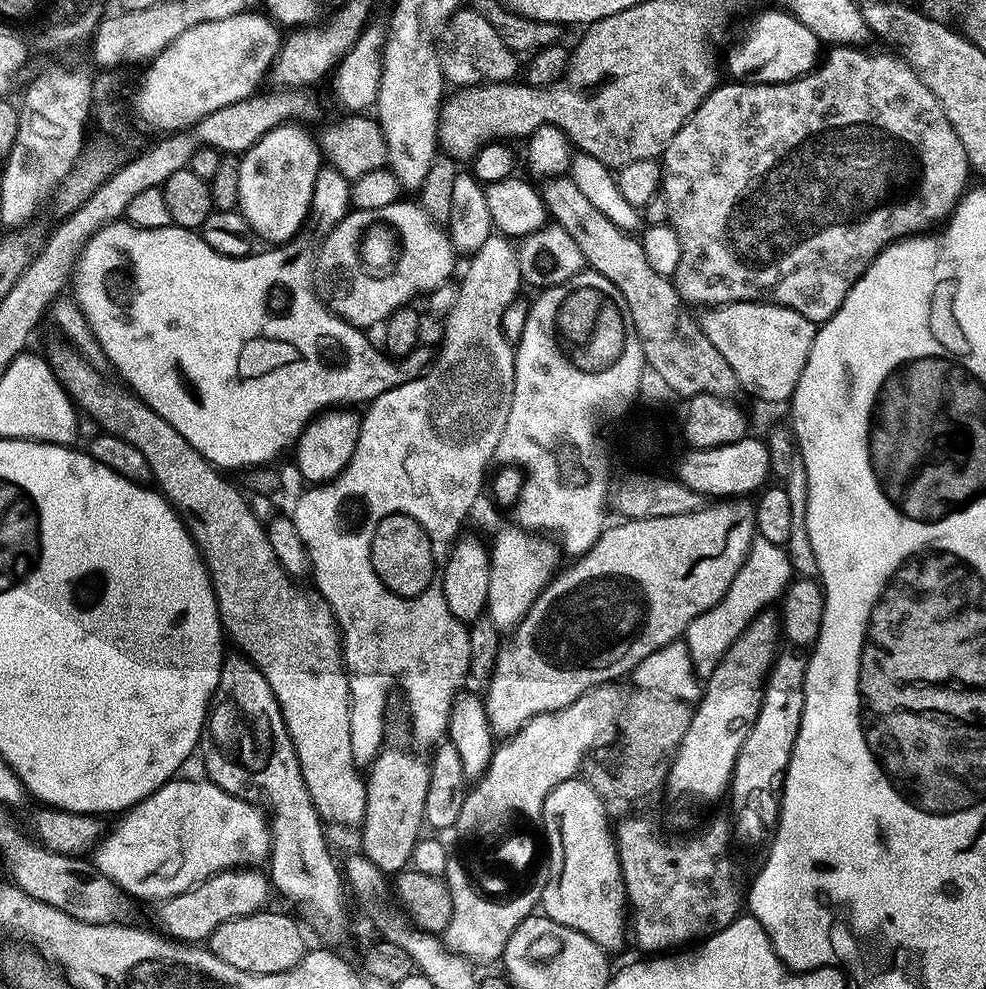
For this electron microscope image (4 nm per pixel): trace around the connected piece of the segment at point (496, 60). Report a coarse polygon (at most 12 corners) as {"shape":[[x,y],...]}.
{"shape":[[481,12],[450,19],[449,85],[517,79],[517,53]]}

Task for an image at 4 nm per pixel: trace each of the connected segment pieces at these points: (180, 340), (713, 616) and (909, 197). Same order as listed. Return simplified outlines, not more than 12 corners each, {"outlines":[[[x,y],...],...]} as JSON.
{"outlines":[[[321,167],[295,239],[98,229],[75,303],[127,387],[251,470],[333,406],[423,375],[314,283],[346,218]],[[759,536],[684,643],[706,680],[757,613],[784,594],[787,551]],[[903,55],[670,138],[681,301],[819,326],[970,184]]]}

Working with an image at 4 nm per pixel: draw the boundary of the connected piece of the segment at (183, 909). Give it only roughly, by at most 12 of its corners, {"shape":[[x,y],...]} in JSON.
{"shape":[[229,870],[159,901],[159,931],[204,942],[261,911],[270,880]]}

